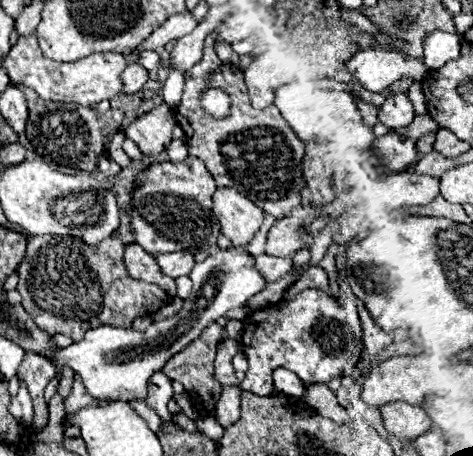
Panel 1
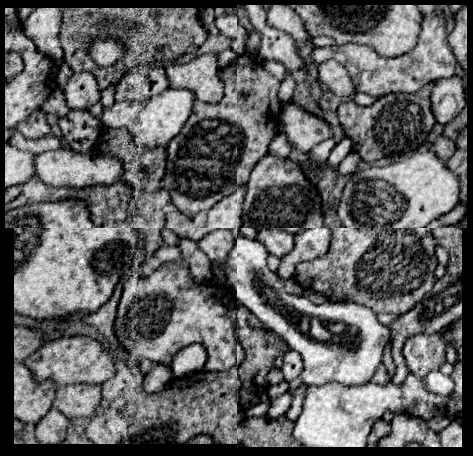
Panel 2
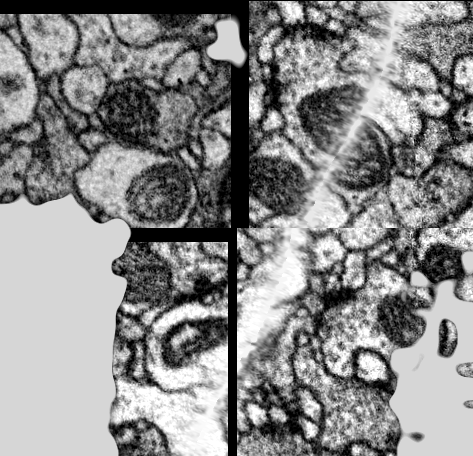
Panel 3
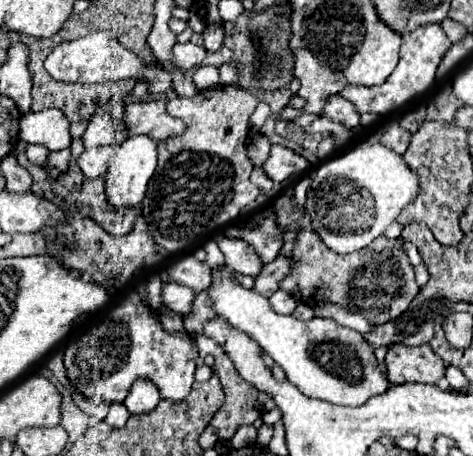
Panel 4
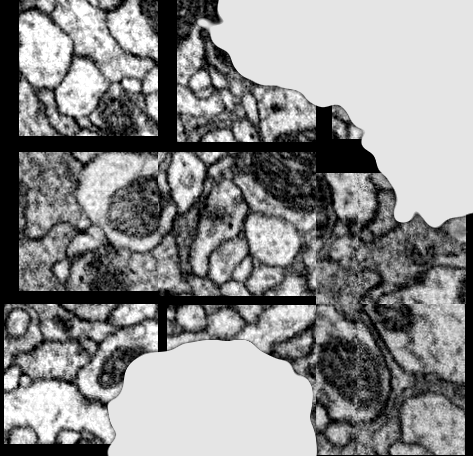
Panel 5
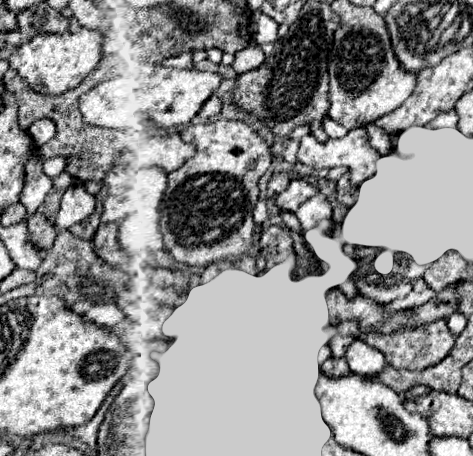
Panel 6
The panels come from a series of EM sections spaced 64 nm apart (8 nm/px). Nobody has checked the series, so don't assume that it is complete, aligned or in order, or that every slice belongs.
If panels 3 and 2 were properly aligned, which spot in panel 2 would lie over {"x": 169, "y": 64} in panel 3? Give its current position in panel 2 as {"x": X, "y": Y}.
{"x": 357, "y": 77}

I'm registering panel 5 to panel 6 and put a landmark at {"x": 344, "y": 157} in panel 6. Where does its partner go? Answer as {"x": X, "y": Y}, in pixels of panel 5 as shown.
{"x": 182, "y": 110}

